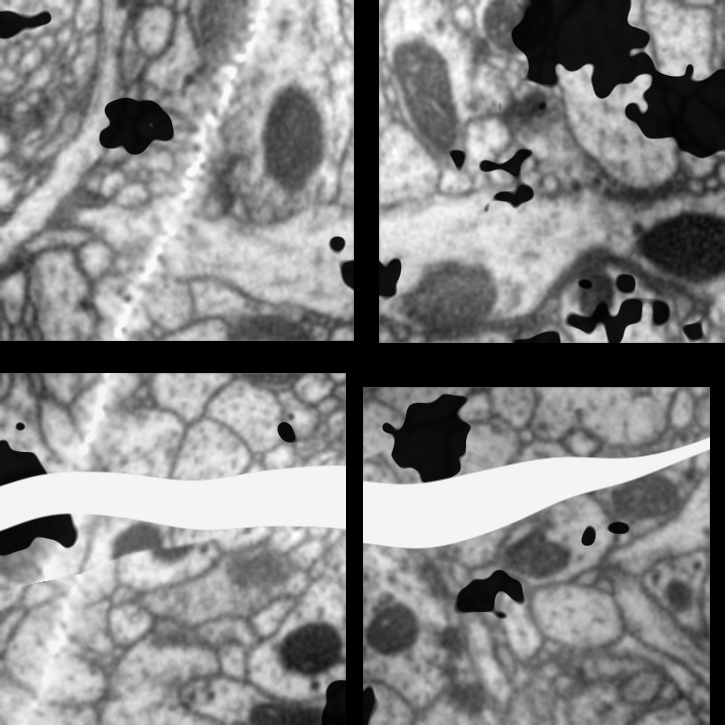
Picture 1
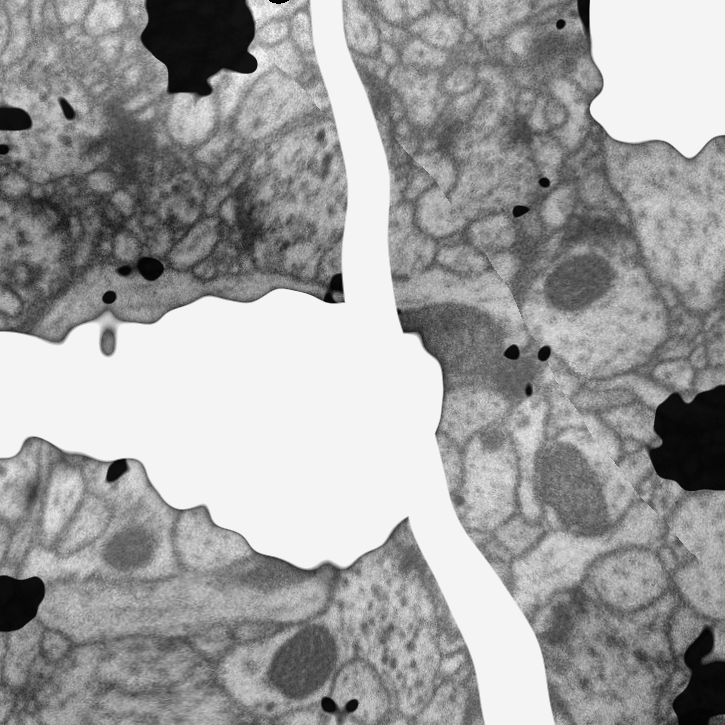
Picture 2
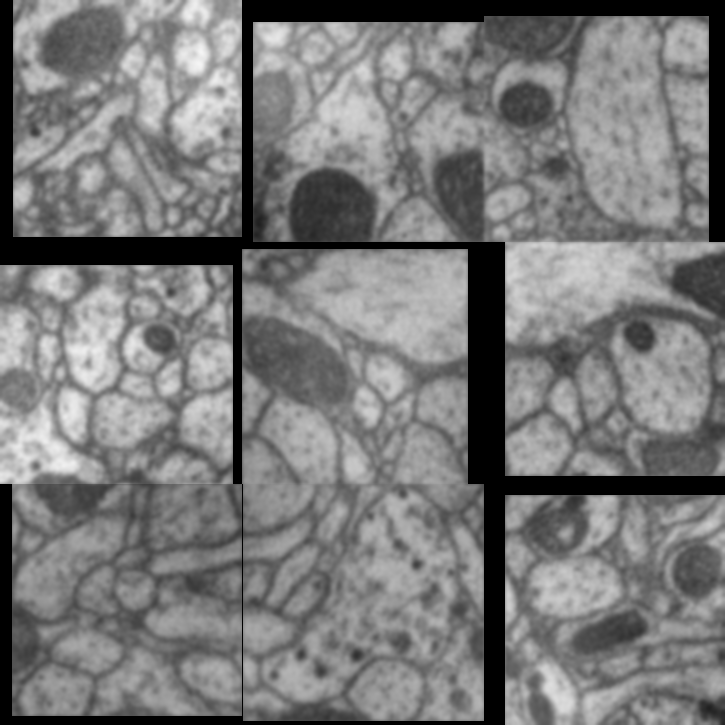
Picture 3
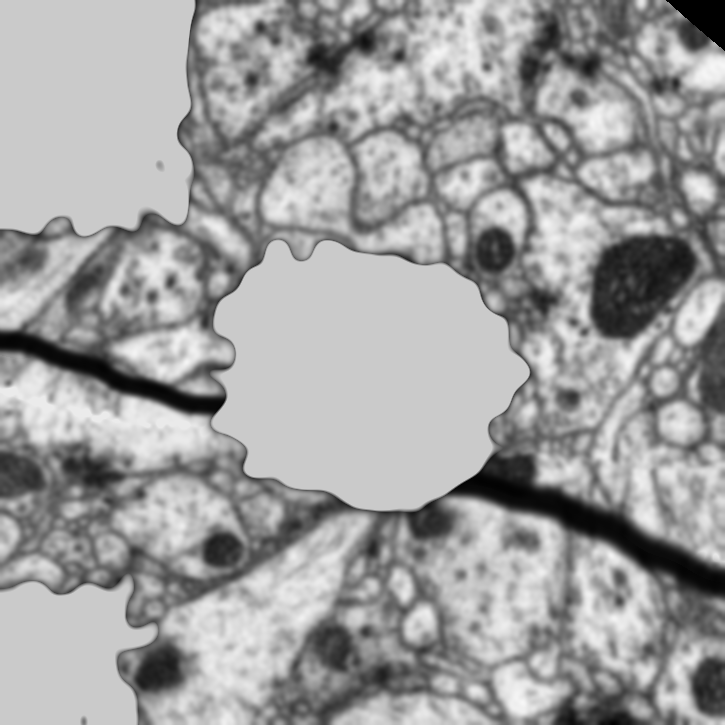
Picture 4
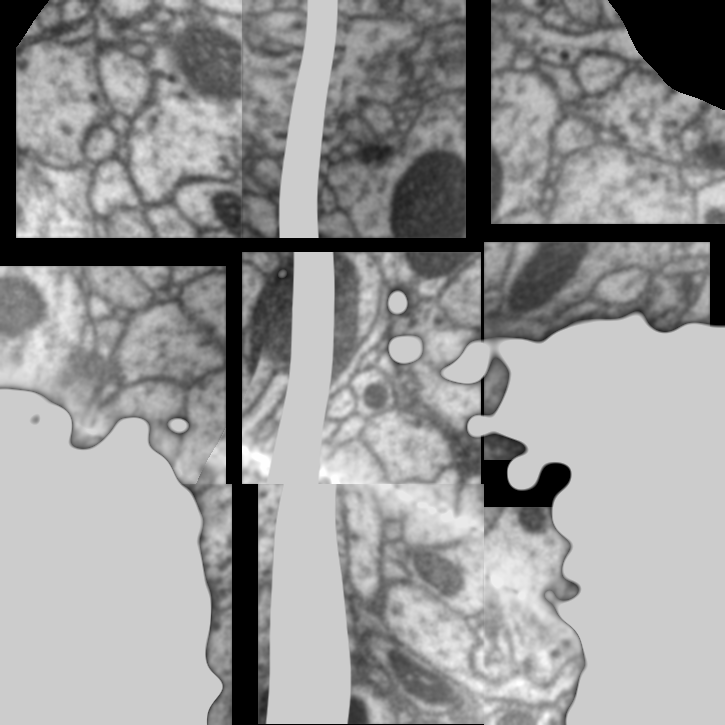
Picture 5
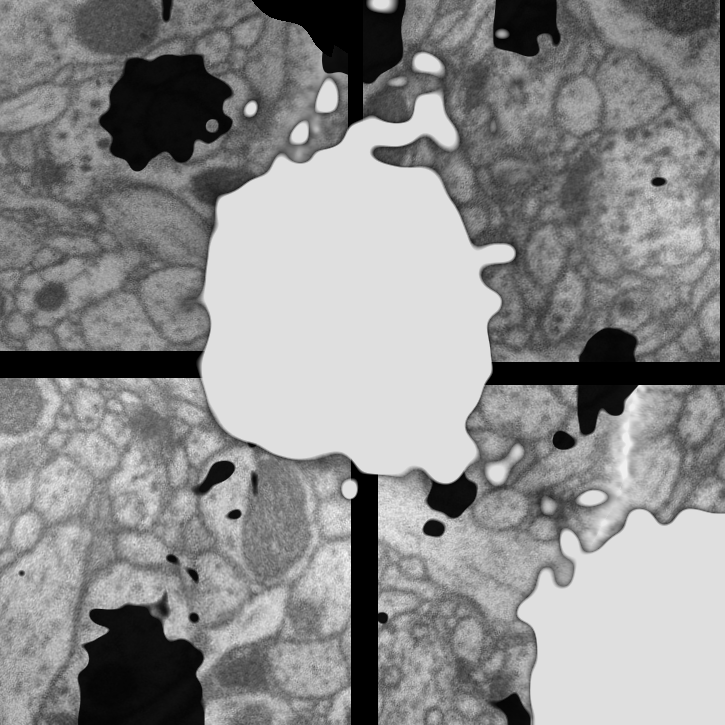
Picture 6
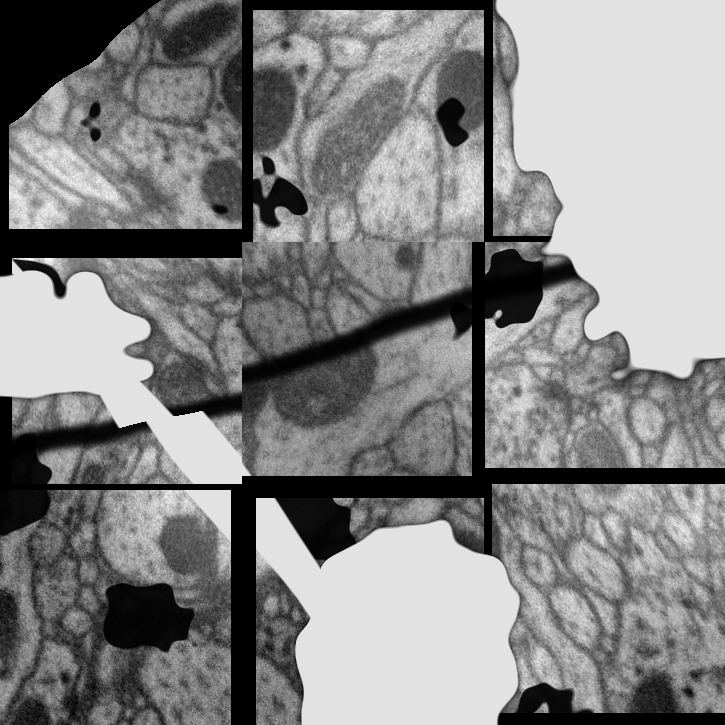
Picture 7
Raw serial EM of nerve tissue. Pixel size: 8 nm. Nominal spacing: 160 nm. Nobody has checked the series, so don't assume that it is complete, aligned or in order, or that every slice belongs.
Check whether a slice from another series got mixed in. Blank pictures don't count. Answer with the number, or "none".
none

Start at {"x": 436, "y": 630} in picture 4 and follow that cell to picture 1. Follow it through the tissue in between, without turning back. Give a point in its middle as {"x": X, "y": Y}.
{"x": 484, "y": 139}

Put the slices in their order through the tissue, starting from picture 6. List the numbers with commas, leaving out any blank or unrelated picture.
6, 2, 7, 1, 3, 5, 4

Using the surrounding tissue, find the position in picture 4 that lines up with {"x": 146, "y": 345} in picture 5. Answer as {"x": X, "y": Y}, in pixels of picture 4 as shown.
{"x": 388, "y": 175}

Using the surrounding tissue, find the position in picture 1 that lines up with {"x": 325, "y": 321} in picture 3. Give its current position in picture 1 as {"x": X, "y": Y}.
{"x": 304, "y": 298}

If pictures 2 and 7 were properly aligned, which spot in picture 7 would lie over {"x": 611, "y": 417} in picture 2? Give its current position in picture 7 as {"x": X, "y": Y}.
{"x": 118, "y": 461}

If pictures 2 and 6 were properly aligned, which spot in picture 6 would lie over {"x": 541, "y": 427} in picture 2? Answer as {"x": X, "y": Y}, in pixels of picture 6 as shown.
{"x": 259, "y": 601}

